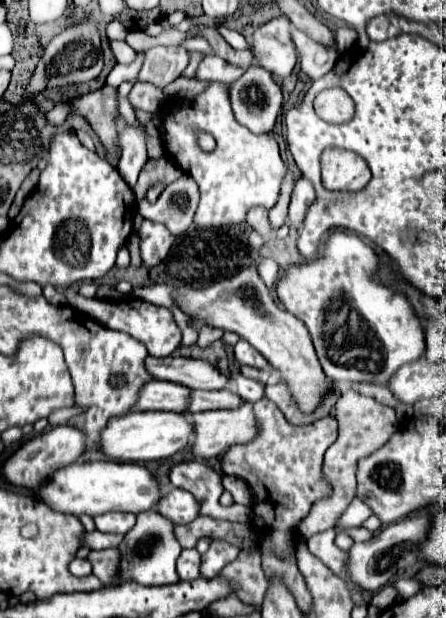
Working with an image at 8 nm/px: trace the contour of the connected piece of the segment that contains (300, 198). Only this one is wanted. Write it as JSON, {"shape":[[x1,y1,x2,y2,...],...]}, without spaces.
{"shape":[[302,176,296,180,296,186,292,192,292,202,290,202,290,222,294,222,296,230,302,228,306,210,312,202,314,202,314,186]]}

